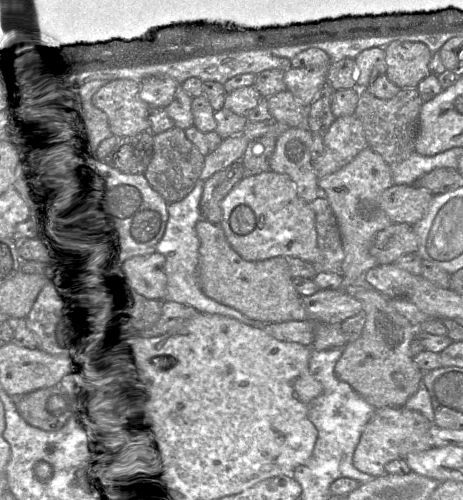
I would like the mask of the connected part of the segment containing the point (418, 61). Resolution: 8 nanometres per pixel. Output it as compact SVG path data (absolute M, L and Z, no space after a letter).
M393 42L385 47L386 76L400 89L416 88L430 73L432 53L420 42Z

